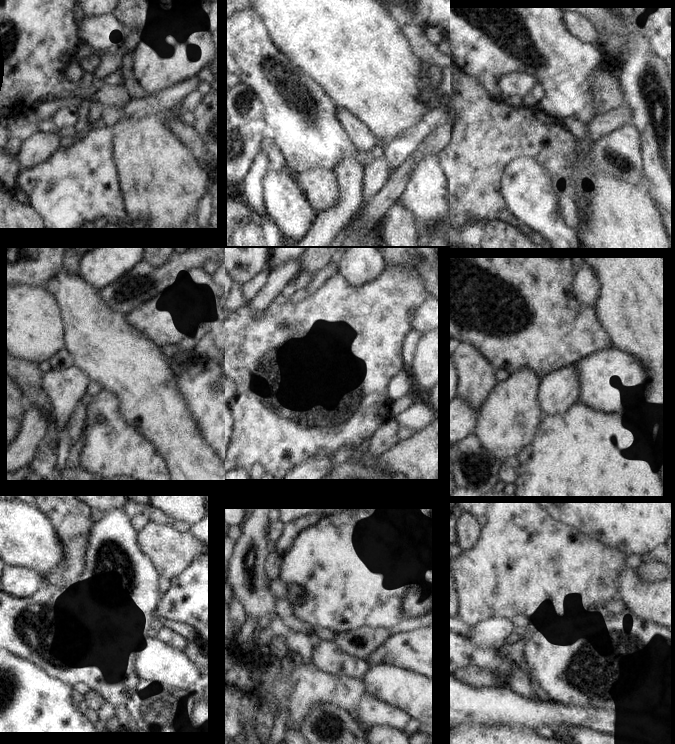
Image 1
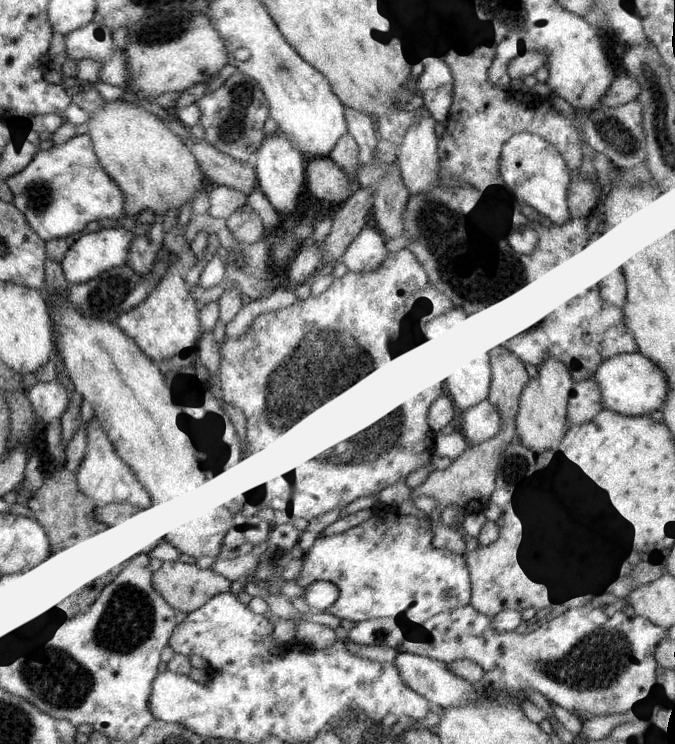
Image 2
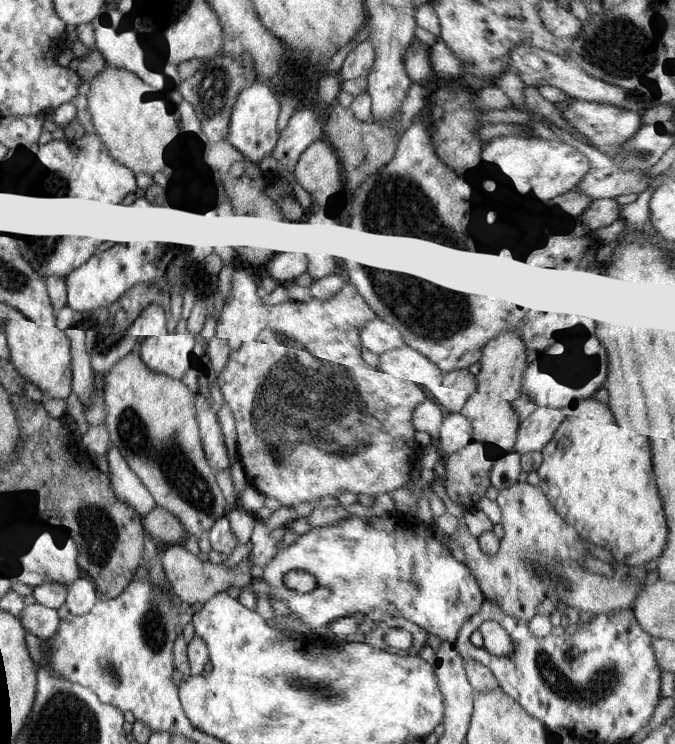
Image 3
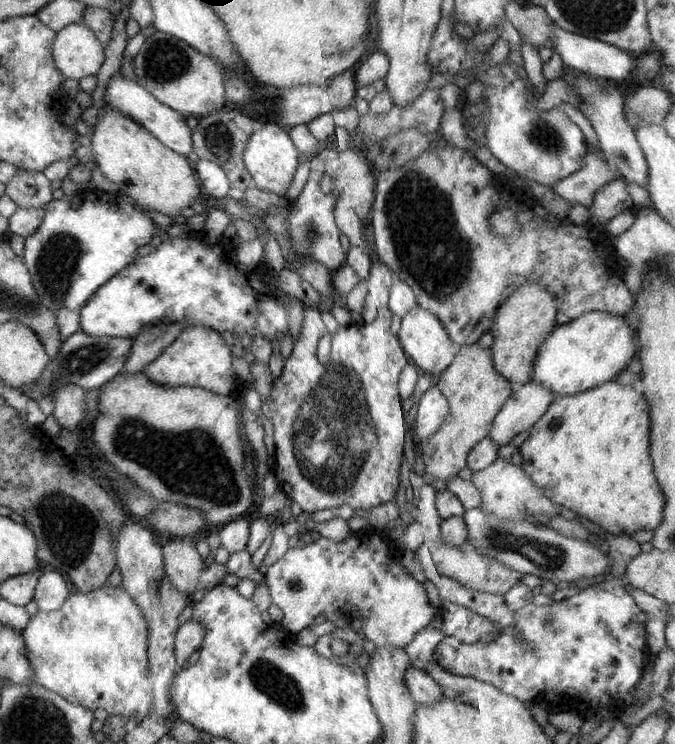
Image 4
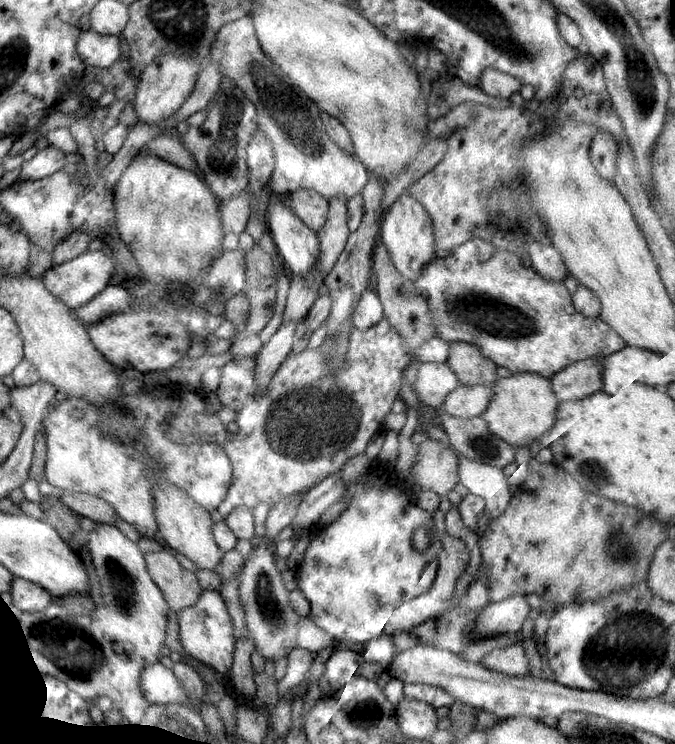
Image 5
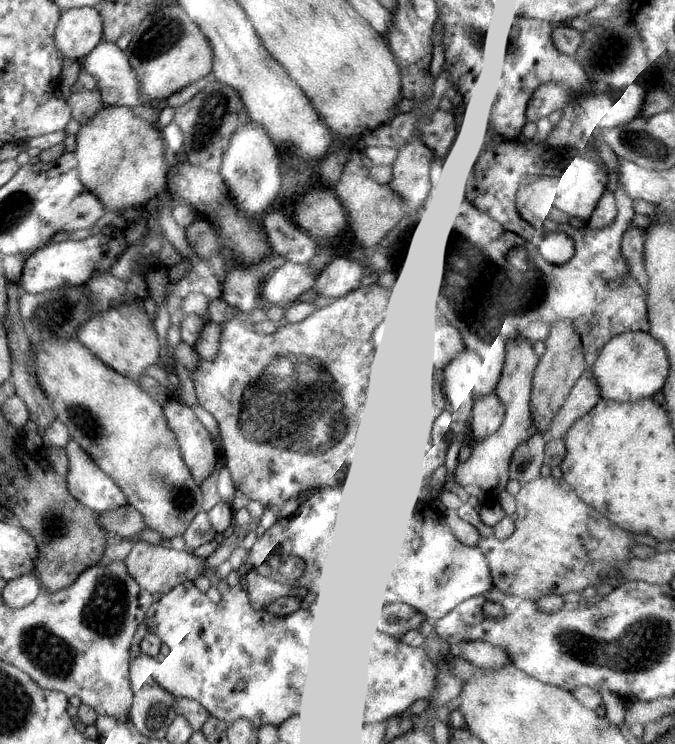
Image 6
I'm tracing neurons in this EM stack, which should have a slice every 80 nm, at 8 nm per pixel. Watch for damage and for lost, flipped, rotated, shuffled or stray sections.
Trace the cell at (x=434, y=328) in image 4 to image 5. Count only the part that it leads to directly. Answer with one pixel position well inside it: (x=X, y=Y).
(x=436, y=380)

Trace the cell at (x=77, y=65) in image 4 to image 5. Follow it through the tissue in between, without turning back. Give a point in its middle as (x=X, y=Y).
(x=109, y=18)

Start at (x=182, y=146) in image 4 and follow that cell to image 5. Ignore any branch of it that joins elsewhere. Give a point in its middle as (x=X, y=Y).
(x=97, y=51)

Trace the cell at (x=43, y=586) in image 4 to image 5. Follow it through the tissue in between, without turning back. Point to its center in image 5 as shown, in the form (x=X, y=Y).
(x=29, y=596)

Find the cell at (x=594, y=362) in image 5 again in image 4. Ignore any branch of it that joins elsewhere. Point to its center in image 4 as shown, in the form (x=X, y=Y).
(x=522, y=411)

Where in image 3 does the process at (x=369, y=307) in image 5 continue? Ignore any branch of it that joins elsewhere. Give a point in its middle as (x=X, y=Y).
(x=322, y=262)

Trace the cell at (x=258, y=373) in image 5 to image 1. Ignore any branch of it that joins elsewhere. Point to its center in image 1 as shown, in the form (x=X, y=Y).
(x=278, y=278)

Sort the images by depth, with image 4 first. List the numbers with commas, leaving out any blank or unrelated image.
4, 3, 6, 2, 1, 5

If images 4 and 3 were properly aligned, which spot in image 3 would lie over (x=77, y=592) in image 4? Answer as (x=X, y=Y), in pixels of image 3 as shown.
(x=106, y=593)

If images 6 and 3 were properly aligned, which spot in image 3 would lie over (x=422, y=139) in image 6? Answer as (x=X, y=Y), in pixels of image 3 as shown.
(x=396, y=62)

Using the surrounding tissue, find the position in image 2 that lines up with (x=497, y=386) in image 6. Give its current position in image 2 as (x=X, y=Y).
(x=485, y=397)

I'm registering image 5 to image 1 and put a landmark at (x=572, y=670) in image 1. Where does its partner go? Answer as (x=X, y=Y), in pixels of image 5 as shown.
(x=584, y=657)

